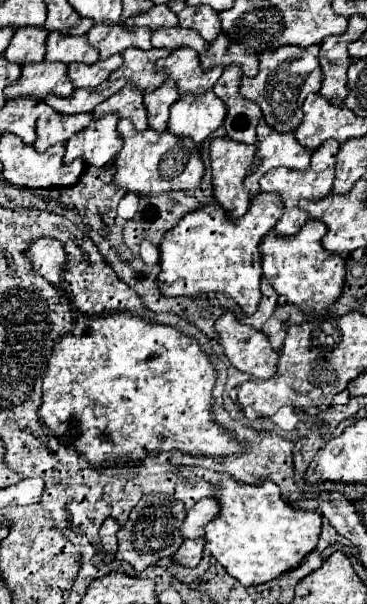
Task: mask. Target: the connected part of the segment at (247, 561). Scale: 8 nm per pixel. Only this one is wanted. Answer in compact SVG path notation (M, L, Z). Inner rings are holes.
M174 466L174 474L184 478L190 486L198 482L210 482L216 486L216 500L220 512L206 524L206 552L210 552L224 570L244 586L264 584L280 574L292 570L308 556L318 542L320 534L320 512L318 510L296 510L280 498L280 488L272 480L262 484L242 484L228 474L210 472L192 466Z

